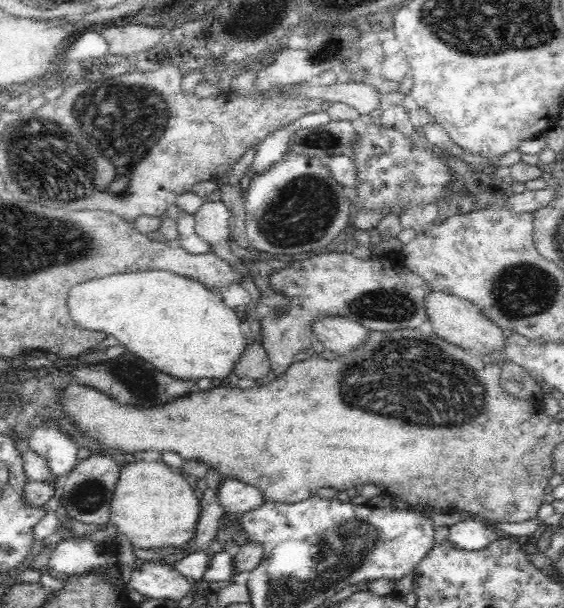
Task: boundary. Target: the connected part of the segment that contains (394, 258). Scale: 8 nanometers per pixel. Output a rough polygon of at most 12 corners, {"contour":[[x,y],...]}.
{"contour":[[323,251],[277,269],[289,310],[261,320],[271,374],[311,347],[317,317],[418,329],[432,288],[401,252]]}

